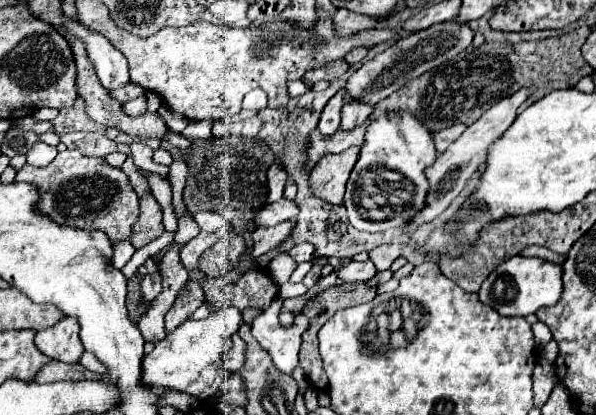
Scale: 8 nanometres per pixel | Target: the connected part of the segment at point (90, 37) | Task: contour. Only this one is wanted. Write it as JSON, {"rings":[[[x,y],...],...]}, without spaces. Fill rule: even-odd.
{"rings":[[[67,19],[67,29],[87,43],[89,59],[93,61],[97,77],[105,89],[111,91],[129,83],[127,59],[123,59],[123,55],[119,55],[119,51],[115,51],[115,47],[111,47],[111,43],[103,39],[103,35],[89,31],[87,27],[83,27],[83,23],[71,19]]]}

